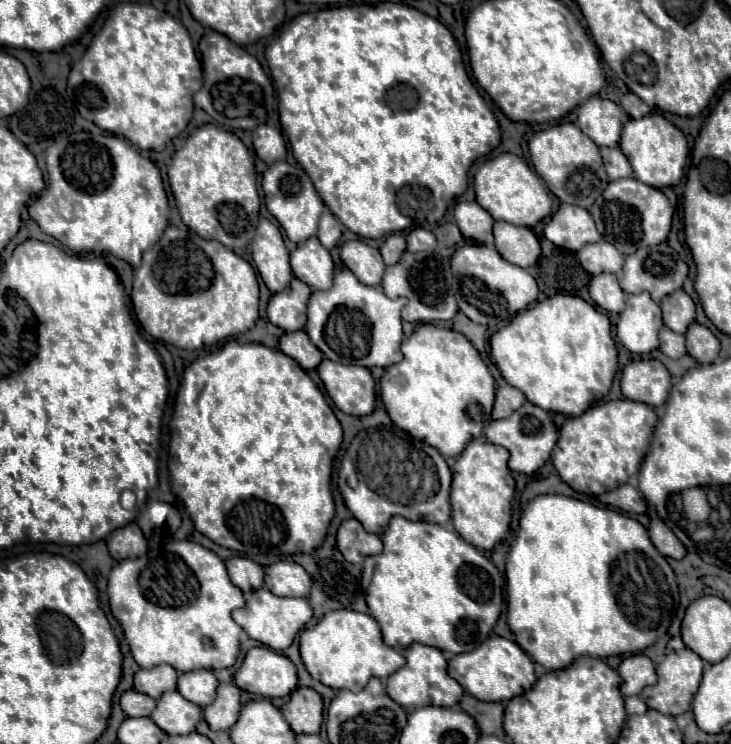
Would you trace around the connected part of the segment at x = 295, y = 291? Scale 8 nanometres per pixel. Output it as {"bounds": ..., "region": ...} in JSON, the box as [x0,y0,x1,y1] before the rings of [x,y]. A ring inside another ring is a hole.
{"bounds":[268,279,312,331],"region":[[[292,279],[286,291],[274,293],[268,301],[268,321],[284,331],[300,331],[306,325],[306,303],[312,289],[300,279]]]}

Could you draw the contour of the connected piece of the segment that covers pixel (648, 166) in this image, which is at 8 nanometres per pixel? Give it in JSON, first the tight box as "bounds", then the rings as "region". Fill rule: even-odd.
{"bounds":[624,115,688,189],"region":[[[646,115],[640,121],[630,119],[626,121],[624,129],[624,155],[628,157],[634,177],[650,187],[664,189],[674,187],[680,183],[688,159],[688,143],[680,129],[676,129],[670,121],[666,121],[662,115]]]}

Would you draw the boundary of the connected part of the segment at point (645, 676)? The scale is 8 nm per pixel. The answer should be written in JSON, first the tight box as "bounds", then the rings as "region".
{"bounds":[618,655,656,695],"region":[[[630,655],[626,657],[620,667],[618,675],[622,677],[620,691],[622,695],[640,695],[640,691],[648,685],[656,683],[654,663],[646,655]]]}

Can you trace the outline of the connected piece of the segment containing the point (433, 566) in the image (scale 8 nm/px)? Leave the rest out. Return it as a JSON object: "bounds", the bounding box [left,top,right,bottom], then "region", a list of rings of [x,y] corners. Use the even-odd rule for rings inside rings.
{"bounds":[362,517,502,653],"region":[[[394,517],[388,525],[388,529],[384,531],[382,535],[382,543],[384,543],[384,551],[380,555],[372,555],[372,557],[366,557],[364,561],[364,571],[362,571],[362,589],[364,589],[364,595],[366,595],[366,603],[368,603],[368,609],[370,609],[370,615],[378,621],[380,629],[382,629],[382,637],[384,637],[384,643],[390,645],[390,647],[408,647],[410,643],[422,643],[422,645],[430,645],[430,647],[436,647],[440,651],[450,651],[450,653],[464,653],[464,651],[472,651],[476,649],[480,643],[484,643],[492,631],[492,627],[496,625],[498,621],[498,615],[500,615],[500,609],[502,609],[502,577],[500,577],[500,571],[496,569],[496,565],[486,559],[474,545],[466,543],[460,535],[440,527],[440,525],[434,525],[434,523],[426,523],[426,521],[408,521],[408,519],[402,519],[402,517]]]}

